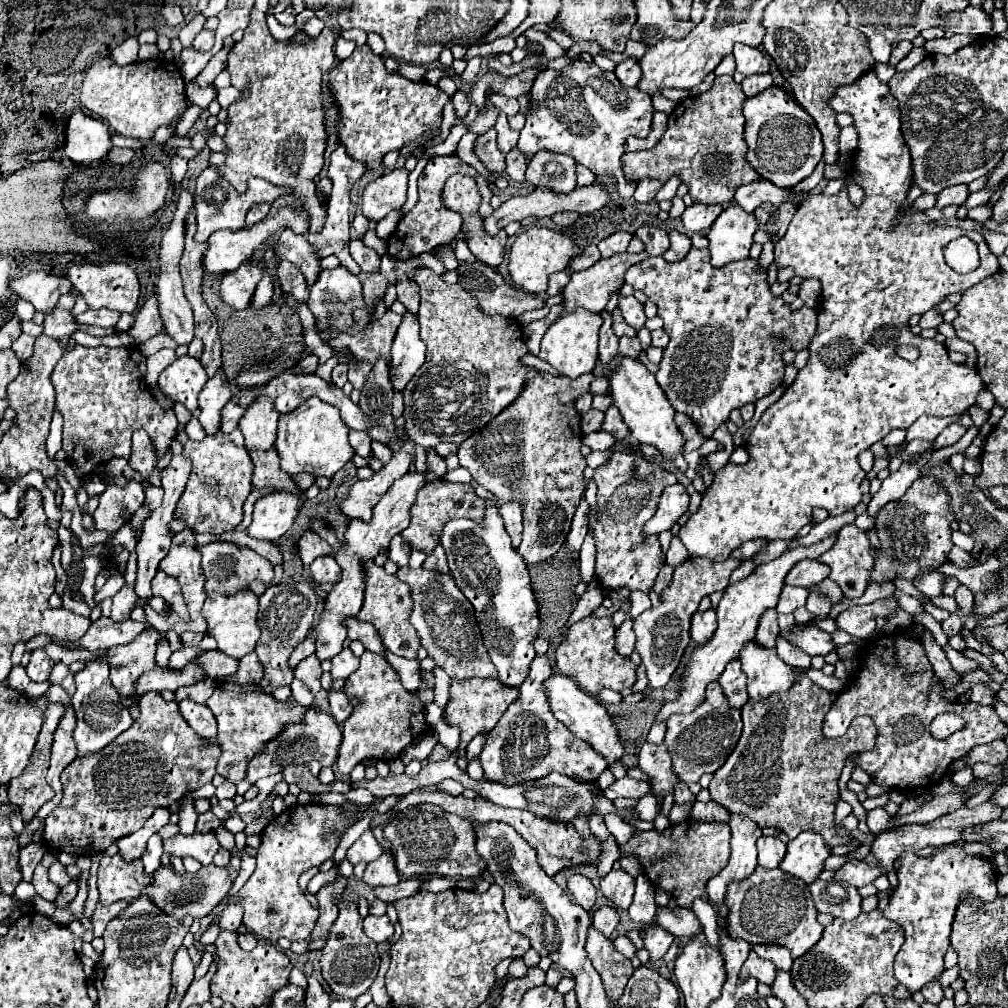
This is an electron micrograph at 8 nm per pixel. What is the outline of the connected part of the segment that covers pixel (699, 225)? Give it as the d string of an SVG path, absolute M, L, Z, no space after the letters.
M692 204L684 210L680 218L688 232L706 234L722 210L724 210L722 206L714 206L714 204Z

